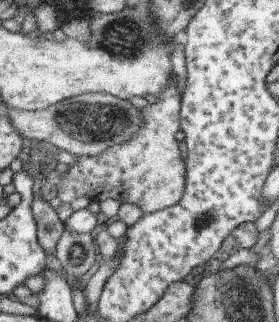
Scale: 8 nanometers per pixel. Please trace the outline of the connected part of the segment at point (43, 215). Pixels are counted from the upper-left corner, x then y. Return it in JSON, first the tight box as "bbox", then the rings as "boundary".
{"bbox":[33,197,65,252],"boundary":[[[36,197],[33,200],[33,211],[39,224],[39,237],[47,252],[57,249],[60,239],[65,235],[65,222],[56,212],[56,208],[44,199]]]}

